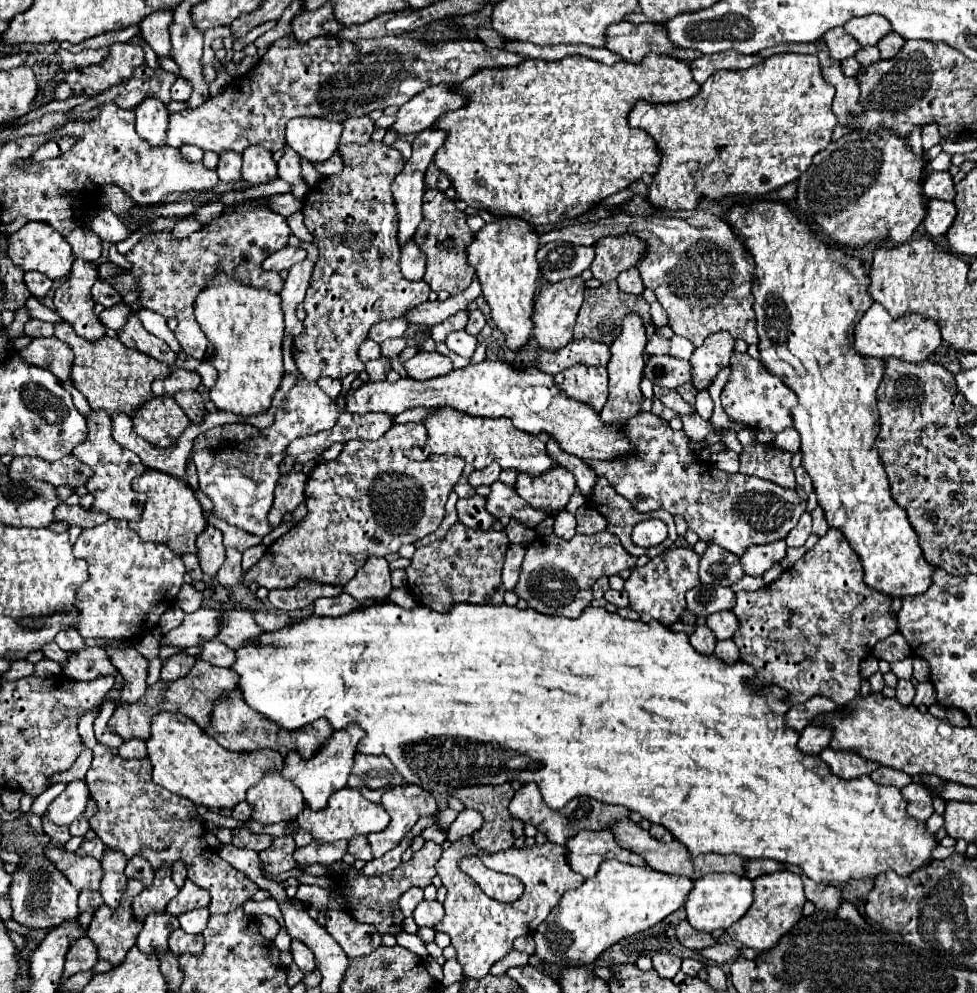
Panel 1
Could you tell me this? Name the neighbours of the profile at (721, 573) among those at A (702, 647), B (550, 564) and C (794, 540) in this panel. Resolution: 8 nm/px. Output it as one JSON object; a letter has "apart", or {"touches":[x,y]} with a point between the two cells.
{"A":"apart","B":"apart","C":"apart"}

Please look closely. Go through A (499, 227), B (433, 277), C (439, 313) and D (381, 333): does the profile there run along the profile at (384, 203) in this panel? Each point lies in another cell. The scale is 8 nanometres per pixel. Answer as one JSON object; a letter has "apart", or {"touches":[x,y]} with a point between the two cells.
{"A":"apart","B":{"touches":[427,284]},"C":{"touches":[414,307]},"D":{"touches":[382,320]}}

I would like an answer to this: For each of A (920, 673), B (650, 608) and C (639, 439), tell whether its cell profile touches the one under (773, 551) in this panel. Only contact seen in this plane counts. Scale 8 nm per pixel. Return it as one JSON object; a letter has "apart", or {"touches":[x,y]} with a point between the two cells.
{"A":"apart","B":"apart","C":{"touches":[760,544]}}

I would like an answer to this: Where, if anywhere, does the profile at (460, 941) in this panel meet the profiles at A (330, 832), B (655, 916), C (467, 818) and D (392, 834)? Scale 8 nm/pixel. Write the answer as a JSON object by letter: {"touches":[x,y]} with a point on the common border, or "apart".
{"A":"apart","B":{"touches":[556,904]},"C":{"touches":[460,838]},"D":"apart"}

